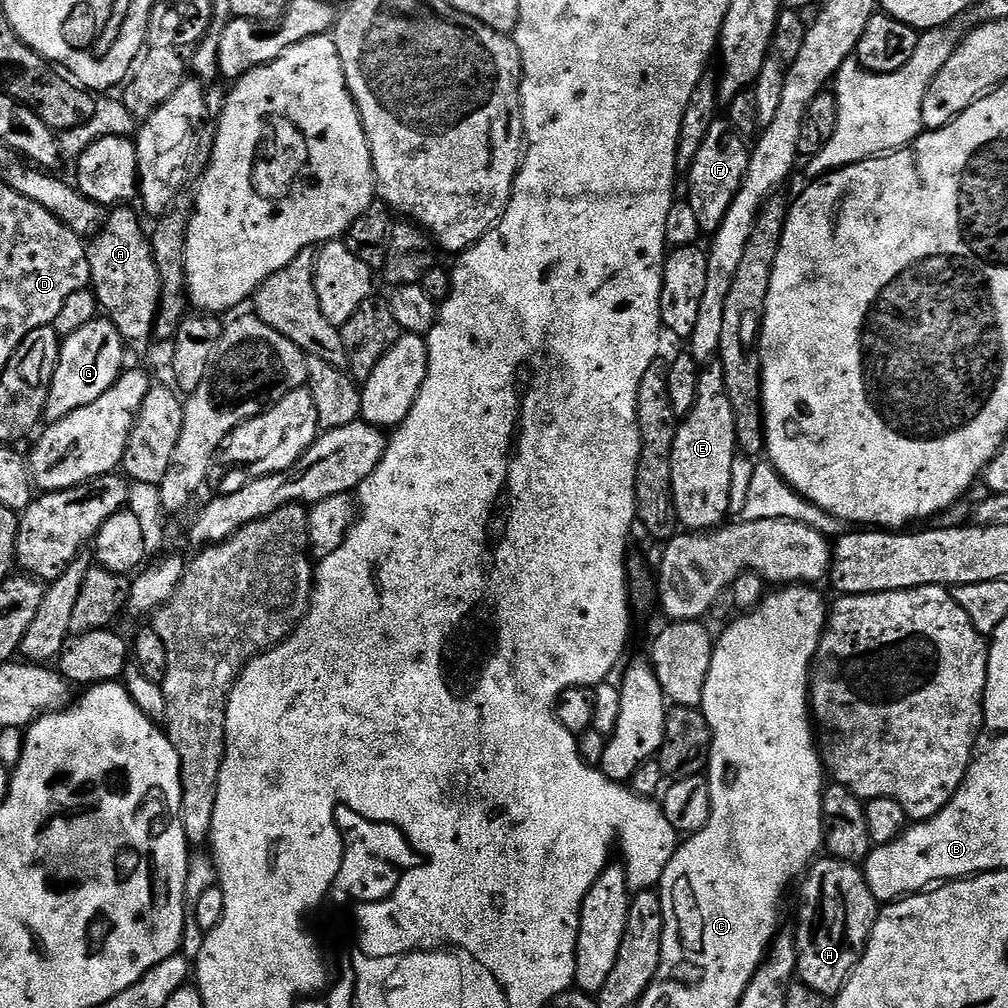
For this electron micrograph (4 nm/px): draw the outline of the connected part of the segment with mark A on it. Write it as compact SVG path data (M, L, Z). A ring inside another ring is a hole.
M116 206L107 213L103 229L87 241L88 261L90 262L90 287L96 293L96 299L103 315L118 330L125 345L136 352L144 352L148 343L153 343L156 326L156 305L160 302L160 279L152 253L152 241L149 233L140 225L141 213L132 206Z

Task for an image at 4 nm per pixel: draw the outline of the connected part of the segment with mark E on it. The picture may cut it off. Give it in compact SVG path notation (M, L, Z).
M713 362L701 367L700 377L698 378L698 398L694 401L694 410L690 410L690 414L679 421L676 437L674 438L674 450L672 451L672 505L676 511L676 518L681 529L688 532L706 532L721 527L729 519L728 511L732 508L732 471L736 468L736 456L738 457L738 449L736 447L736 431L734 430L734 410L730 406L730 394L726 394L726 378L722 366L718 362Z

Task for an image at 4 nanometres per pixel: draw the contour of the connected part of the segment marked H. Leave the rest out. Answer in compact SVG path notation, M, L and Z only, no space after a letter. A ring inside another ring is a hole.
M817 859L807 869L803 880L804 889L800 892L800 925L795 925L794 928L798 950L796 974L799 983L804 984L810 990L829 998L835 998L844 989L845 982L856 969L860 957L864 955L868 936L872 933L872 926L878 915L878 901L874 898L863 871L857 865L848 864L844 860Z

